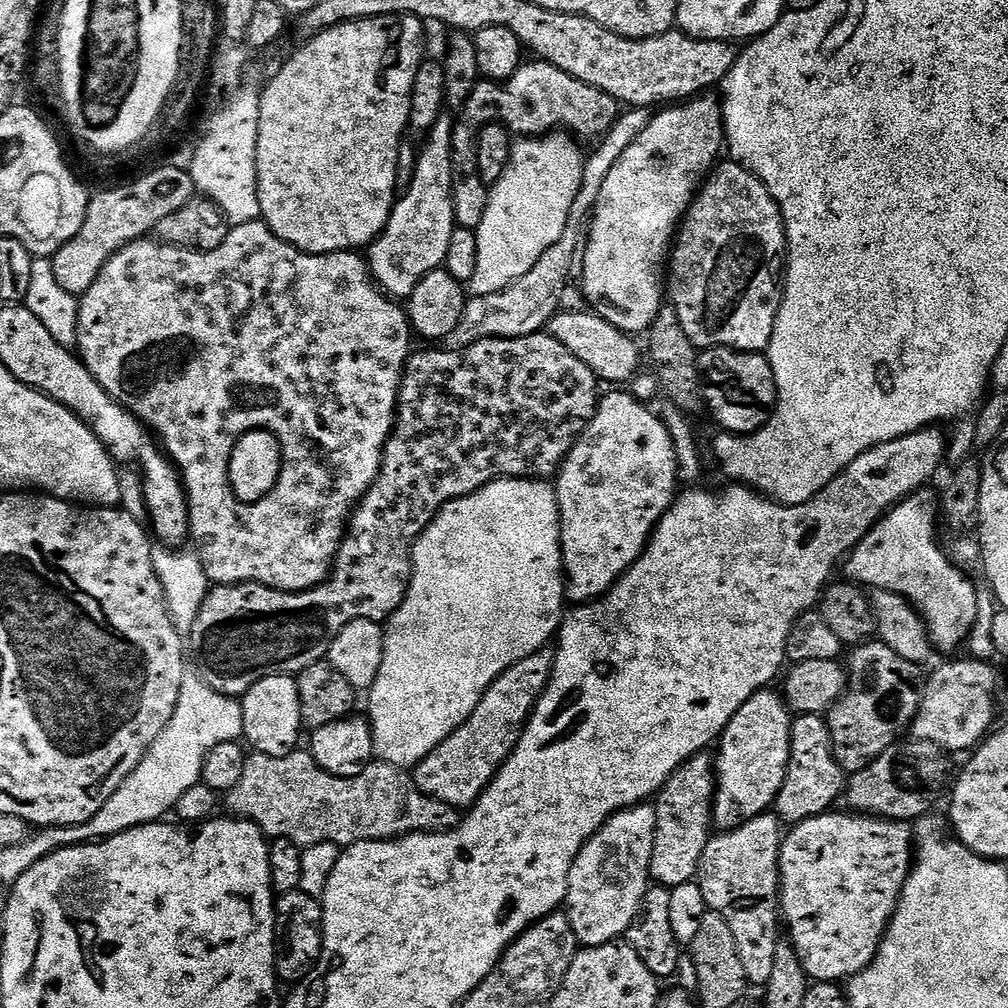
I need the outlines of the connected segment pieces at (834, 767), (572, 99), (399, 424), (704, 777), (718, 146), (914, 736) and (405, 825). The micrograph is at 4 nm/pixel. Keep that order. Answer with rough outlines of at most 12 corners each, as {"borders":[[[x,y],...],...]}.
{"borders":[[[797,715],[775,815],[795,826],[845,795],[823,715]],[[552,64],[479,81],[452,128],[452,205],[475,230],[488,203],[477,136],[561,128],[598,140],[620,117],[610,94]],[[547,331],[413,351],[327,580],[213,587],[218,694],[387,621],[440,509],[551,481],[594,370]],[[696,752],[654,797],[651,879],[697,879],[716,762]],[[721,101],[657,111],[582,248],[591,311],[647,333],[725,144]],[[984,660],[927,673],[910,736],[949,754],[993,731],[1000,676]],[[253,751],[229,813],[301,849],[449,832],[393,764]]]}

